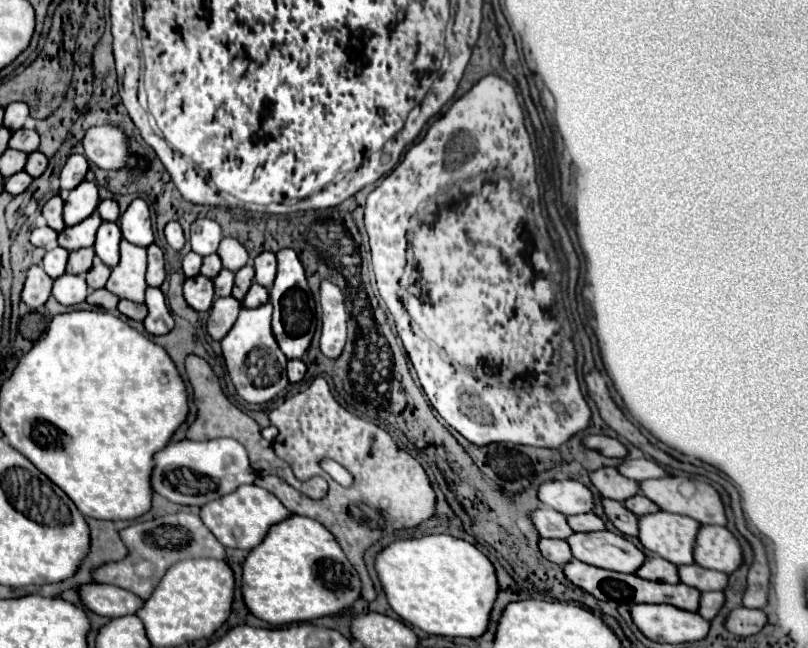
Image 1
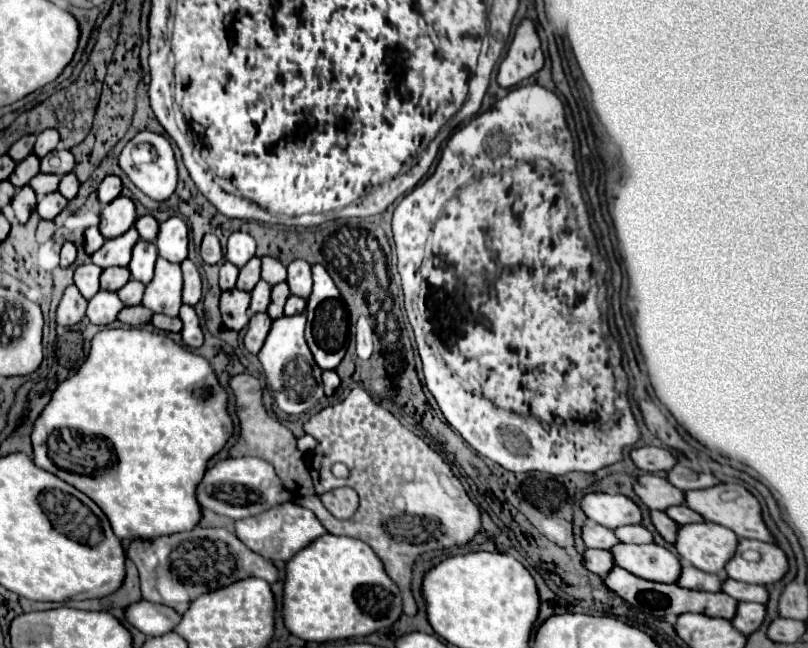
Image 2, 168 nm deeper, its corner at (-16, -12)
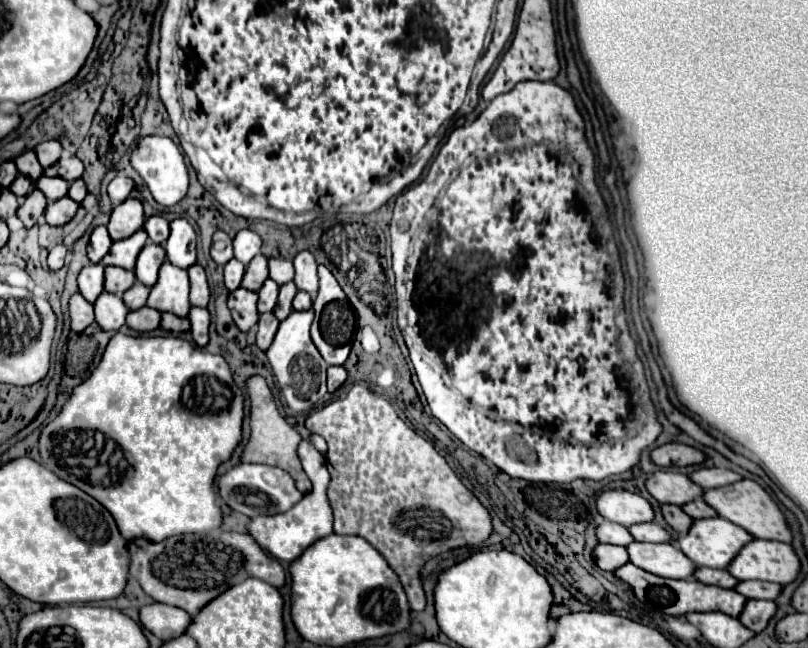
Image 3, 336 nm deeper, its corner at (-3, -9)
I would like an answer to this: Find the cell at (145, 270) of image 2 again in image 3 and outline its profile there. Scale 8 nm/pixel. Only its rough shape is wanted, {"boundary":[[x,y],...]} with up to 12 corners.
{"boundary":[[147,244],[135,264],[137,280],[155,286],[165,250]]}

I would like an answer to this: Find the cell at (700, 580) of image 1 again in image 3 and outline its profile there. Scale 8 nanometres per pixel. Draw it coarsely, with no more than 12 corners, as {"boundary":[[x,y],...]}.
{"boundary":[[743,580],[739,594],[757,600],[777,600],[783,586]]}

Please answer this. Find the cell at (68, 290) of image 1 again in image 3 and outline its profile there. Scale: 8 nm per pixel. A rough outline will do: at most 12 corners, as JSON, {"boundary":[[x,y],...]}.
{"boundary":[[105,292],[95,302],[103,330],[119,332],[131,310],[121,296]]}

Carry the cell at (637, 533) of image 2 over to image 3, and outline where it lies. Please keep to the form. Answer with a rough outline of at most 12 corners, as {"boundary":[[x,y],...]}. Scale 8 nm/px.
{"boundary":[[655,522],[629,530],[639,542],[669,542],[671,532]]}

